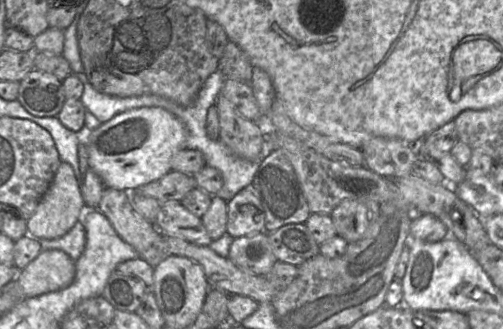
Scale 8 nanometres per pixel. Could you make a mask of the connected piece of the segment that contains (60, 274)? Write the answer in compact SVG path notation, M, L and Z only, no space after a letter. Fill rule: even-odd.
M42 250L22 271L16 280L25 297L35 297L68 287L76 274L75 261L61 250Z

